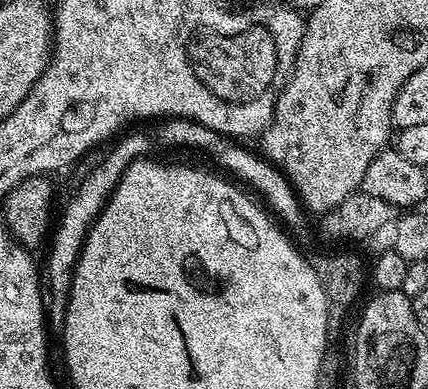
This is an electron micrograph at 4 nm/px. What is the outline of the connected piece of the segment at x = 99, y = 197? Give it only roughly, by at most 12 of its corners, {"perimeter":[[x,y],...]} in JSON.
{"perimeter":[[125,135],[79,185],[50,247],[50,291],[67,302],[74,265],[118,181],[149,152]]}

